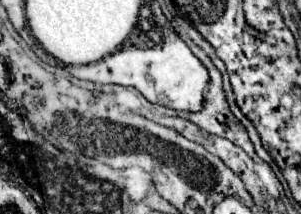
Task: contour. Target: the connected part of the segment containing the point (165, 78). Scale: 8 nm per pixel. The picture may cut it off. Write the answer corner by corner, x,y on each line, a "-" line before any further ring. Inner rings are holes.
171,25
163,27
161,37
163,41
151,49
127,47
103,57
101,61
95,61
89,65
77,65
73,67
73,77
87,79
93,83
117,83
117,85
135,87
151,103
157,103
169,109
199,111
203,105
203,89
209,81
207,69
191,53
191,49
181,41
181,37
173,31

